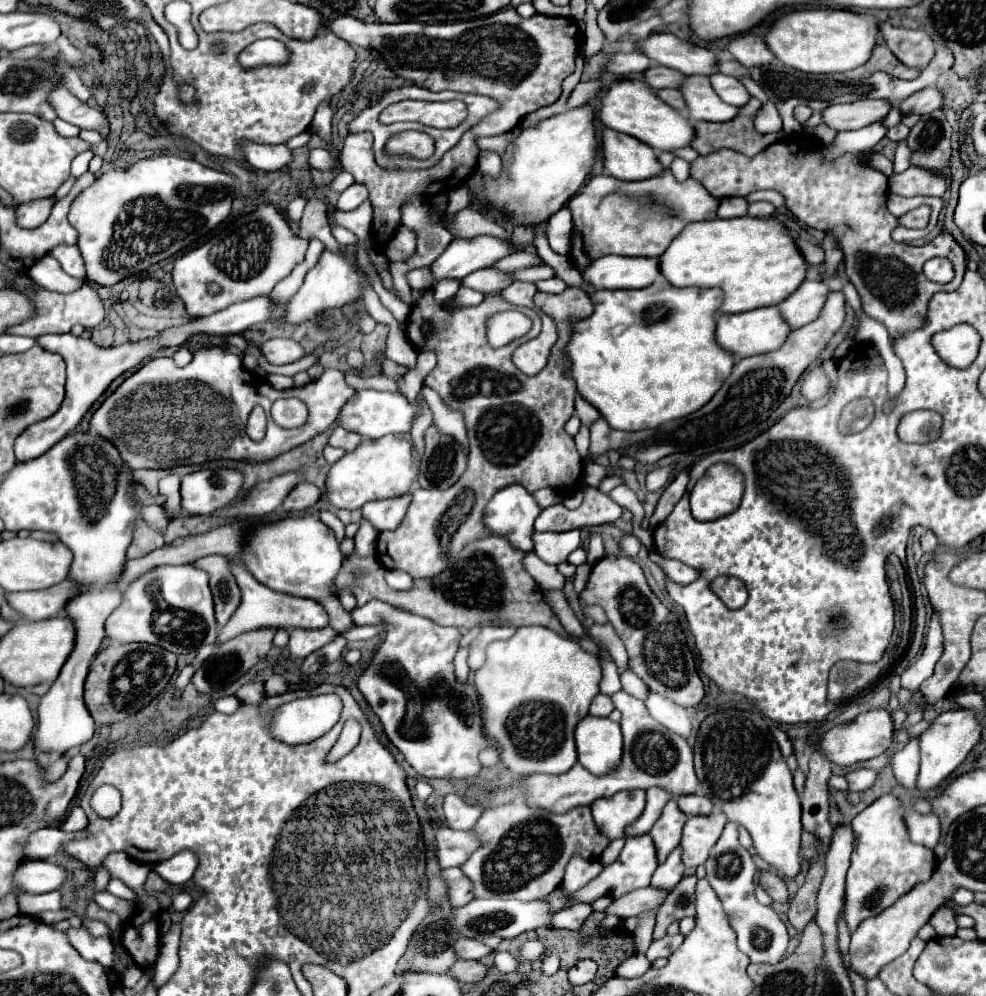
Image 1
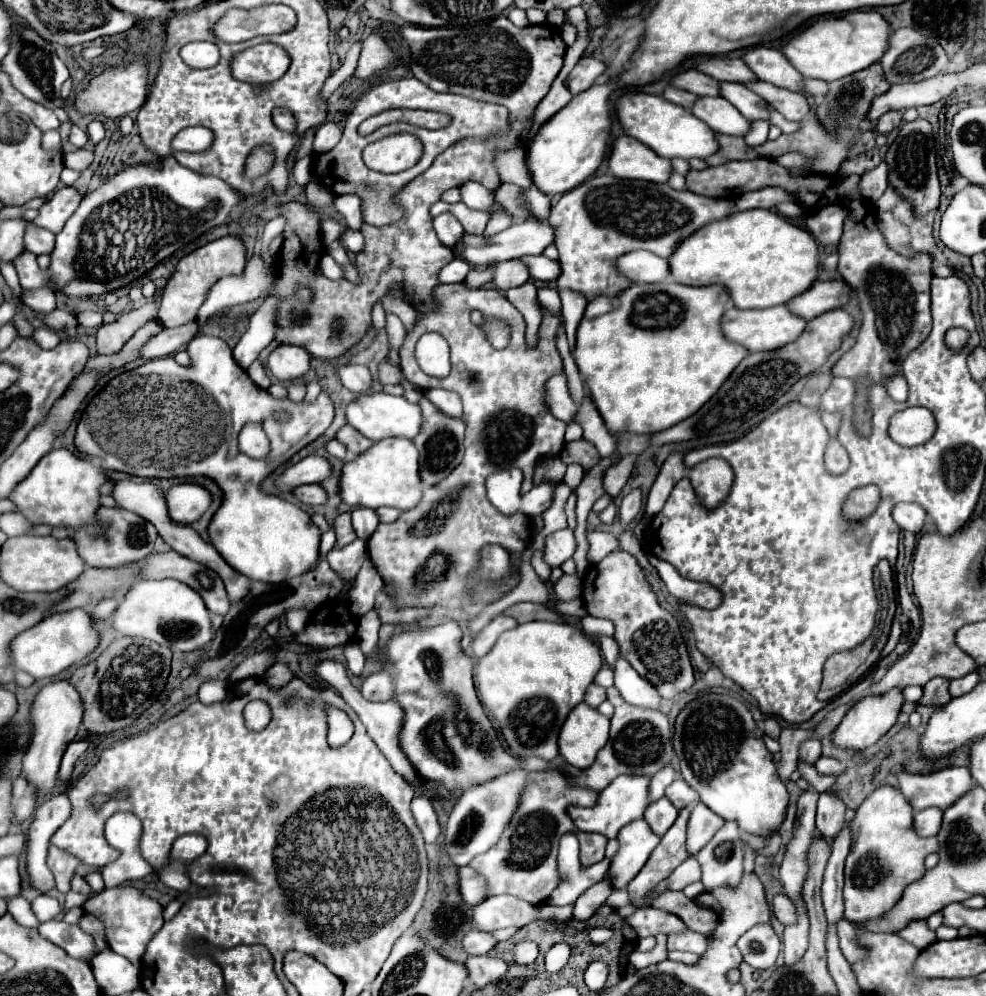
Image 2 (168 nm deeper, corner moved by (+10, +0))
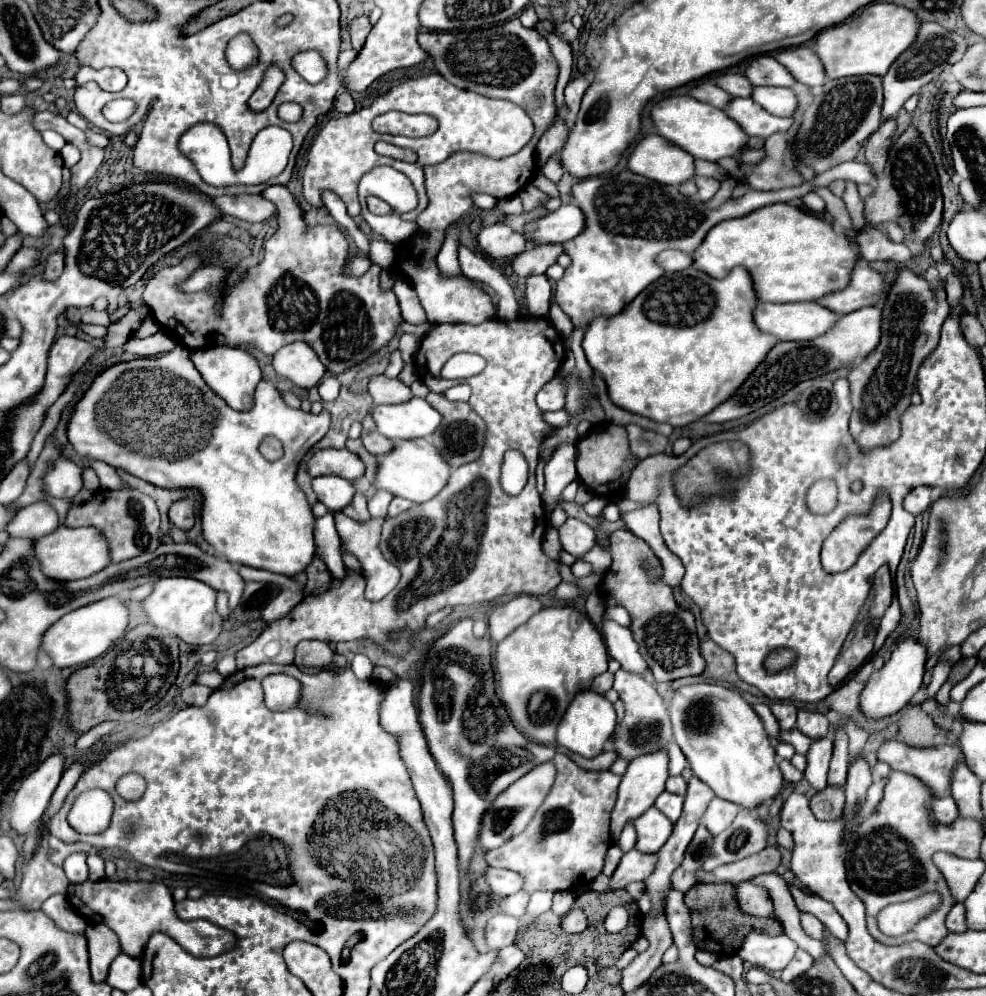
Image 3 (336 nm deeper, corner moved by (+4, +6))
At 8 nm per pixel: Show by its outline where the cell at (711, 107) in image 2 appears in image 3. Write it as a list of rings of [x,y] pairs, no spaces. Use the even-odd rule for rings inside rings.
[[[734,99],[730,101],[724,111],[728,117],[732,117],[750,137],[762,137],[768,139],[774,133],[786,133],[792,127],[792,119],[782,119],[776,115],[770,115],[766,109],[762,109],[752,99]]]

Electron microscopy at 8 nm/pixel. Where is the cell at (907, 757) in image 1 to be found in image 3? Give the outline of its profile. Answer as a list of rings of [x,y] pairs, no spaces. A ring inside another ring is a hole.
[[[940,662],[932,669],[931,682],[927,688],[927,699],[933,699],[951,671],[949,662]]]

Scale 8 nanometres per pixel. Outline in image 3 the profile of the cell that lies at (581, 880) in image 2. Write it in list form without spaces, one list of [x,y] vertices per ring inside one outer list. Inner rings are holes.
[[[610,845],[608,855],[606,855],[606,865],[604,865],[604,871],[602,871],[602,873],[610,877],[610,875],[616,871],[616,867],[618,867],[622,855],[624,855],[624,851],[622,851],[618,845]]]

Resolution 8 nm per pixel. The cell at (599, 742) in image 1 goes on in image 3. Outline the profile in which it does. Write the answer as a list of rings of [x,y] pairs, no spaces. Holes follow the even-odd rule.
[[[584,689],[584,691],[576,693],[576,697],[568,705],[564,717],[560,719],[560,725],[556,731],[556,743],[566,747],[572,753],[592,759],[604,751],[604,743],[612,735],[614,727],[616,727],[616,711],[614,711],[612,703],[604,695],[600,695],[592,689]]]

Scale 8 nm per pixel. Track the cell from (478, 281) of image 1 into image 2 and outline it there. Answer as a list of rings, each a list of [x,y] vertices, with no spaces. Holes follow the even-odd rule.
[[[512,259],[506,263],[496,263],[496,265],[492,265],[492,271],[494,271],[494,283],[500,291],[520,287],[530,279],[526,267],[518,259]]]

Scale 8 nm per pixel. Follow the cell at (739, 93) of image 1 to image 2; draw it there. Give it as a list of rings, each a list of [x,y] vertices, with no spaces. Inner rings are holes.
[[[722,83],[722,97],[750,121],[768,119],[768,103],[740,83]]]

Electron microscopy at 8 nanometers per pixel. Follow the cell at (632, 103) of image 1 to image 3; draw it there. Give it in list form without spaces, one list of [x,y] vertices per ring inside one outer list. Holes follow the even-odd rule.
[[[672,95],[658,101],[652,109],[652,121],[662,137],[674,141],[696,159],[718,161],[724,157],[736,157],[748,145],[748,135],[740,129],[740,125],[728,119],[722,109],[700,103],[688,95]]]

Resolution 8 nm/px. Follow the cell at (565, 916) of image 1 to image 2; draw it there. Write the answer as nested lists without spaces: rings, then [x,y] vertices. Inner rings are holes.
[[[606,879],[600,881],[600,883],[596,883],[594,887],[586,889],[586,891],[578,897],[578,901],[576,901],[576,905],[574,905],[572,919],[576,919],[576,921],[586,921],[586,919],[590,919],[590,917],[594,915],[594,911],[596,911],[600,905],[604,905],[604,901],[608,899],[610,893],[612,893],[612,885],[610,885]]]

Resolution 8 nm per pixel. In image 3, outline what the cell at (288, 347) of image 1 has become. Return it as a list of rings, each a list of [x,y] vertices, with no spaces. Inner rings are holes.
[[[302,341],[286,345],[280,351],[276,351],[272,367],[280,377],[292,381],[296,387],[302,389],[316,387],[326,373],[316,353]]]

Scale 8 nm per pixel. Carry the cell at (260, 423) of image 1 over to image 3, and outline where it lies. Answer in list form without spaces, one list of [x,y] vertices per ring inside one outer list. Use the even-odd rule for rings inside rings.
[[[270,437],[270,439],[266,439],[266,441],[262,443],[260,453],[262,453],[266,459],[276,461],[276,459],[282,457],[282,445],[280,445],[280,441],[274,441],[274,439]]]

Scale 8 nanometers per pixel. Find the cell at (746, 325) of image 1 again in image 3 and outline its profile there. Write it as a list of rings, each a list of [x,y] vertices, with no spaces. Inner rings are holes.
[[[758,303],[754,309],[754,323],[760,331],[778,337],[780,341],[810,341],[832,325],[838,315],[820,303]]]

